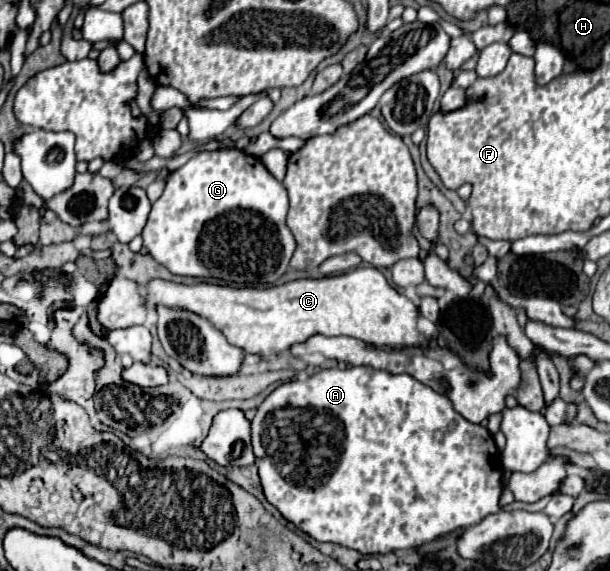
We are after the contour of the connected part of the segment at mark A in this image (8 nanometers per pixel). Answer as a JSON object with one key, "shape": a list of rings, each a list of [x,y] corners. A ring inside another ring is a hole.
{"shape":[[[365,367],[325,369],[325,371],[319,371],[317,375],[309,377],[307,381],[291,381],[291,383],[279,385],[279,387],[257,407],[257,415],[255,415],[255,419],[251,421],[251,441],[253,441],[253,451],[255,451],[255,457],[257,457],[255,465],[259,467],[259,477],[261,477],[263,493],[265,493],[267,501],[269,501],[273,507],[277,507],[279,513],[281,513],[289,523],[293,523],[297,529],[305,531],[309,537],[313,537],[313,539],[317,539],[317,541],[325,541],[325,543],[337,543],[337,545],[343,545],[343,547],[361,551],[363,555],[387,555],[387,553],[393,553],[393,551],[397,551],[397,549],[413,549],[413,547],[419,547],[419,545],[423,545],[423,543],[429,543],[429,541],[433,541],[433,539],[437,539],[437,537],[441,537],[441,535],[447,535],[447,533],[451,533],[451,531],[455,531],[455,529],[465,529],[465,527],[469,527],[469,525],[475,525],[475,523],[483,521],[487,515],[497,513],[497,511],[499,511],[499,497],[501,497],[503,485],[501,485],[501,477],[495,477],[495,473],[497,473],[495,461],[497,461],[497,457],[499,457],[499,451],[497,451],[497,445],[495,445],[493,437],[489,435],[489,431],[487,431],[483,425],[473,425],[473,423],[465,421],[465,419],[453,409],[451,401],[449,401],[445,395],[435,393],[433,389],[429,389],[427,385],[421,385],[419,381],[415,381],[415,379],[409,377],[409,375],[397,375],[397,377],[393,377],[391,373],[385,373],[385,371],[373,371],[371,377],[369,377],[367,381],[363,381],[363,379],[361,379],[363,373],[365,373]]]}

